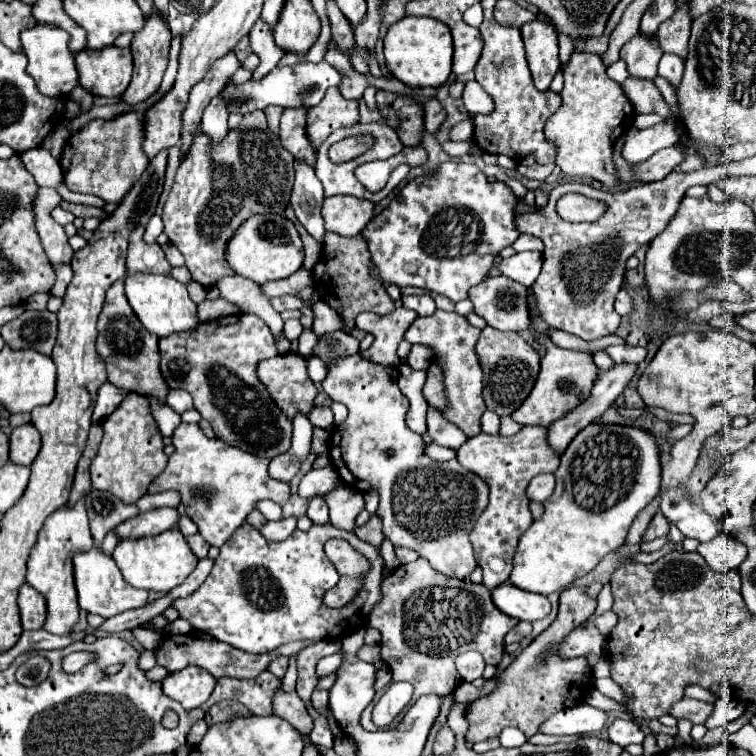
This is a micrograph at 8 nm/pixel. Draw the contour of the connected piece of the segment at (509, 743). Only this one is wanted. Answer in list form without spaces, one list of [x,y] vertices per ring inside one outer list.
[[[504,728],[500,734],[500,742],[504,748],[514,748],[514,746],[522,746],[526,742],[526,736],[518,728]]]

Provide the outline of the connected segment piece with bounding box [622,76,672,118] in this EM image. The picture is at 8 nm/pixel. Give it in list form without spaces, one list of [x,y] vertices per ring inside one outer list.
[[[628,76],[622,84],[628,100],[634,104],[636,114],[650,114],[656,112],[660,116],[672,116],[670,106],[666,104],[666,100],[662,98],[662,94],[658,92],[656,84],[652,80],[644,80],[644,78],[636,78],[636,76]]]

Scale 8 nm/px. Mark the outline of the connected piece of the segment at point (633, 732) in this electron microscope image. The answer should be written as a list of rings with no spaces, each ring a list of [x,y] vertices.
[[[614,720],[608,726],[608,736],[610,736],[610,742],[624,746],[624,748],[628,744],[642,744],[644,742],[644,732],[632,720]]]

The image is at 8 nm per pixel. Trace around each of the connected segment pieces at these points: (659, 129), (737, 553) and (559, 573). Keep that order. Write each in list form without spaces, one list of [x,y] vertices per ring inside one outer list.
[[[668,118],[656,126],[650,126],[646,130],[632,128],[626,134],[626,144],[622,148],[622,156],[628,162],[644,162],[660,148],[678,144],[678,140],[680,140],[680,134],[678,134],[676,122],[672,118]]]
[[[720,532],[714,540],[700,544],[696,552],[716,572],[738,570],[738,566],[746,558],[746,546],[742,542],[738,542],[736,538],[724,534],[724,532]]]
[[[590,424],[588,428],[584,428],[584,432],[580,432],[580,436],[576,436],[576,440],[572,440],[572,444],[566,448],[562,460],[560,460],[560,466],[556,470],[556,490],[554,494],[544,502],[544,514],[532,522],[532,526],[520,536],[520,542],[518,542],[518,548],[516,548],[516,556],[514,556],[514,568],[512,568],[512,574],[510,574],[510,582],[516,584],[518,588],[522,590],[528,590],[528,592],[536,592],[536,594],[544,594],[548,596],[550,592],[556,592],[556,590],[564,590],[568,588],[576,578],[588,574],[590,570],[596,568],[596,564],[612,550],[616,550],[618,546],[624,544],[624,538],[636,518],[636,514],[640,510],[644,510],[652,500],[654,496],[658,494],[660,490],[660,442],[650,436],[648,432],[640,430],[640,428],[632,428],[632,426],[610,426],[610,424]]]

